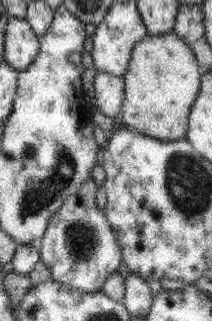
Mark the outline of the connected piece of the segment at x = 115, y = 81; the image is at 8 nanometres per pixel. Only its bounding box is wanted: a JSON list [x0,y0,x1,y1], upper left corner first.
[94,72,124,118]

